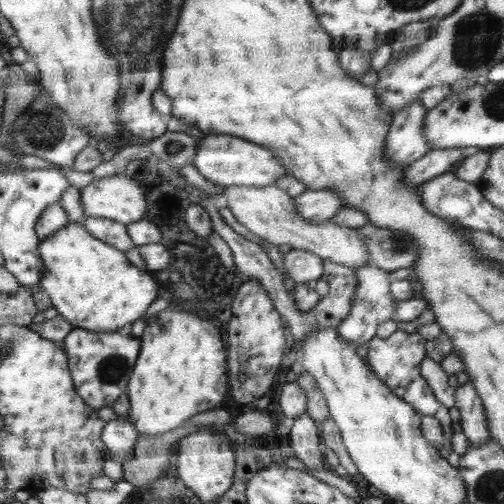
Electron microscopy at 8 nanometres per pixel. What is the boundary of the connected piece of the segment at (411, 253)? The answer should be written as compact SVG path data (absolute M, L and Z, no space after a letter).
M366 224L357 229L362 240L368 244L368 258L382 270L393 272L408 268L418 259L416 240L406 232L390 232Z

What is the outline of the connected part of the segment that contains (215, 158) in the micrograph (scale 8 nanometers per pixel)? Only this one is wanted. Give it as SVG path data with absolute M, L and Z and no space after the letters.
M212 132L204 134L198 141L194 166L207 180L223 184L224 187L228 185L244 187L273 185L280 175L288 174L288 170L280 164L280 160L270 152L270 149L231 135L213 134Z

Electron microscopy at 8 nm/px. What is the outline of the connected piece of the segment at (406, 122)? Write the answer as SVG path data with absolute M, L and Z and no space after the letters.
M416 99L393 116L384 148L386 161L408 166L431 151L428 139L425 138L424 125L428 111Z

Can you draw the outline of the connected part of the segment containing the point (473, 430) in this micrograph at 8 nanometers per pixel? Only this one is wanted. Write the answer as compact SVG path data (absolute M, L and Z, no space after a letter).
M466 383L455 390L454 407L460 412L461 432L470 441L470 447L482 446L488 440L488 420L474 384Z

